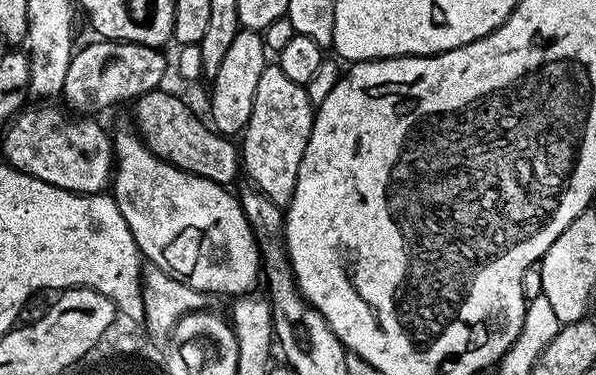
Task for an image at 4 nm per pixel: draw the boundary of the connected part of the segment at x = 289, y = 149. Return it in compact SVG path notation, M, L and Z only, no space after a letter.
M266 64L255 91L255 103L251 106L251 119L247 123L240 142L244 172L250 173L252 184L273 198L274 203L288 206L293 184L297 182L299 163L307 151L307 139L313 130L315 106L308 97L306 86L287 79L281 66Z

